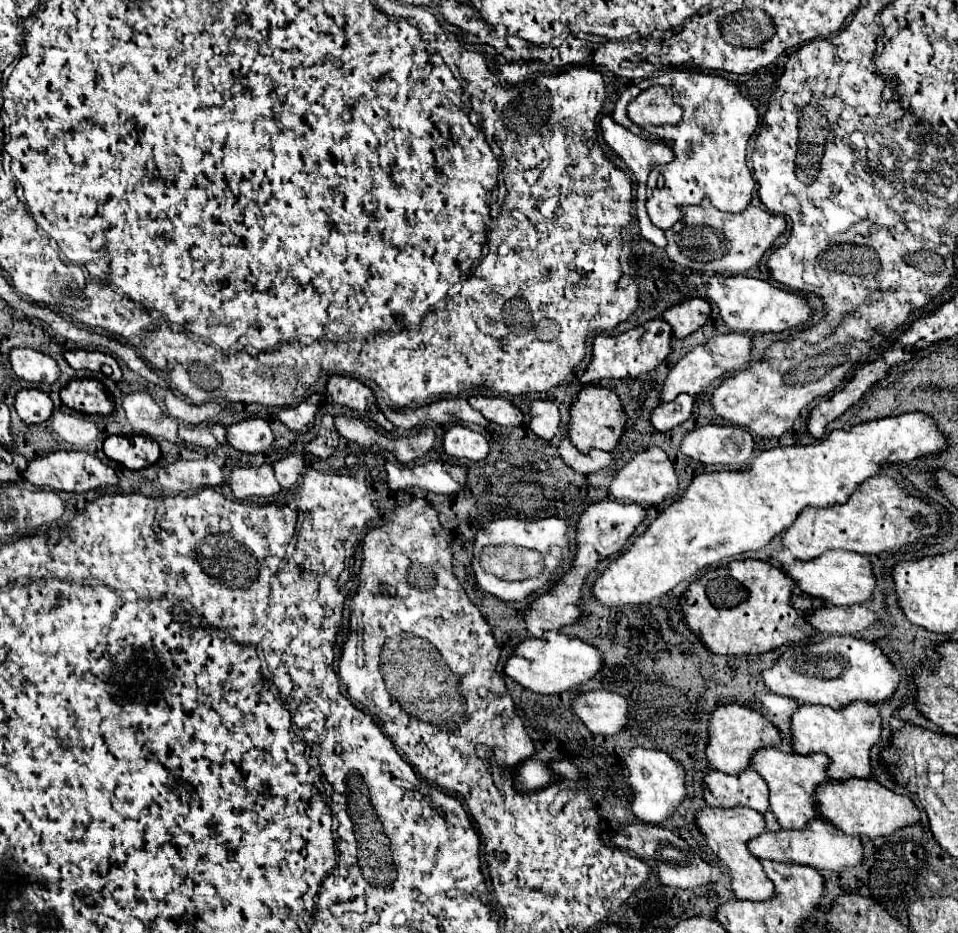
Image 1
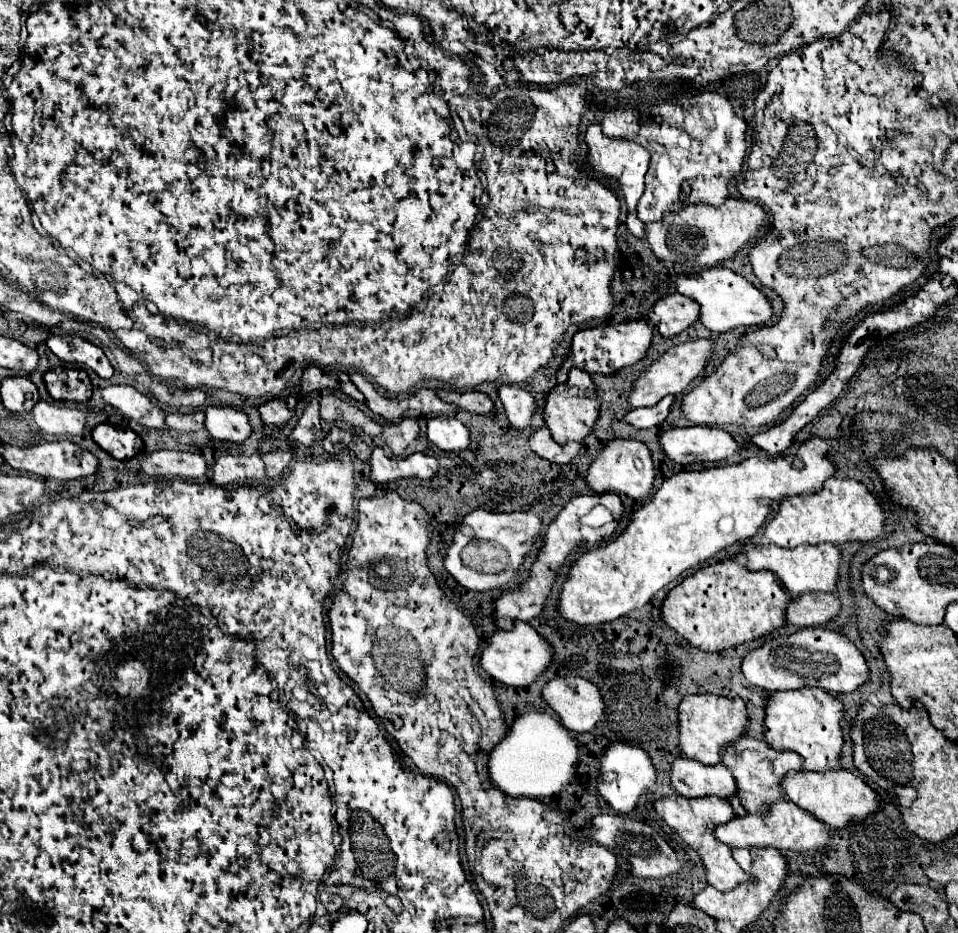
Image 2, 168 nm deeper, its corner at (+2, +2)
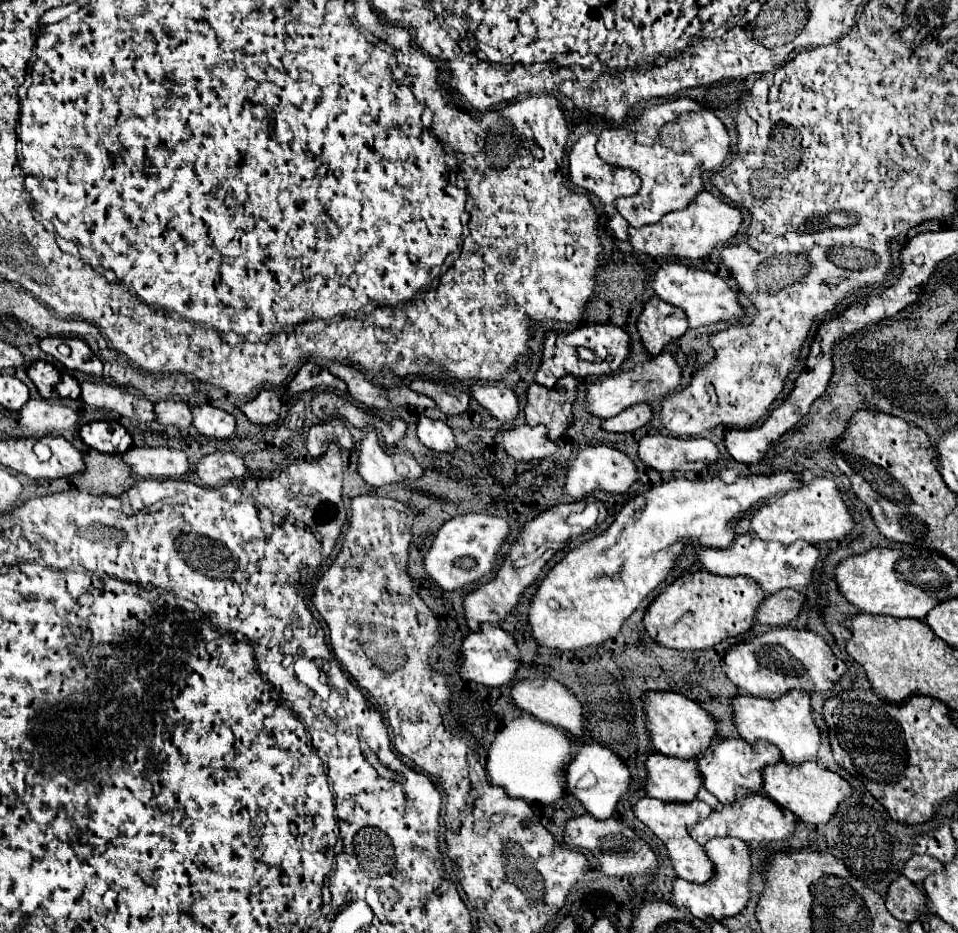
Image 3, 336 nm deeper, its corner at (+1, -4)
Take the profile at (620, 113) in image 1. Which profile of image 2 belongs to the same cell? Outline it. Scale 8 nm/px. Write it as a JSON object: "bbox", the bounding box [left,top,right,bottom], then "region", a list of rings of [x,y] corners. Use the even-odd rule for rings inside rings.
{"bbox":[601,93,747,223],"region":[[[695,93],[695,95],[673,95],[673,99],[659,99],[659,105],[651,103],[651,113],[655,113],[655,117],[663,119],[659,123],[641,123],[637,121],[635,109],[627,109],[625,107],[615,107],[611,109],[605,119],[601,121],[603,133],[607,137],[625,137],[631,139],[639,145],[645,145],[651,153],[651,163],[649,163],[649,171],[645,175],[645,193],[639,199],[637,205],[637,213],[639,219],[643,223],[653,223],[653,221],[661,221],[665,213],[671,211],[679,211],[683,209],[683,205],[697,205],[697,203],[707,203],[707,205],[723,205],[723,201],[727,201],[731,197],[729,187],[731,183],[735,183],[737,175],[741,173],[743,161],[745,161],[745,129],[747,123],[735,115],[733,105],[729,103],[727,97],[719,95],[719,93]]]}

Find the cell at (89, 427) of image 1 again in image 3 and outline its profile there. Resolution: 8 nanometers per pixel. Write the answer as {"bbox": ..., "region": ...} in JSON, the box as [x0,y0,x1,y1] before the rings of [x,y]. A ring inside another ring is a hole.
{"bbox":[20,399,76,435],"region":[[[30,399],[20,409],[20,423],[38,435],[60,435],[76,427],[76,413],[66,405],[52,405],[46,399]]]}

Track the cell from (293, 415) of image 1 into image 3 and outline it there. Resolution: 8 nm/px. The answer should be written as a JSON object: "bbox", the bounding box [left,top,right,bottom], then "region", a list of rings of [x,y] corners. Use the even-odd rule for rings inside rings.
{"bbox":[240,387,280,425],"region":[[[280,387],[276,389],[262,389],[252,401],[240,405],[242,413],[258,425],[272,425],[278,421],[280,413]]]}

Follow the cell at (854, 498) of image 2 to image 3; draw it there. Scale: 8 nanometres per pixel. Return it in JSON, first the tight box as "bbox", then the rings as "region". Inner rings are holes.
{"bbox":[750,477,854,545],"region":[[[814,477],[812,481],[804,483],[796,491],[788,491],[772,499],[770,503],[762,505],[760,509],[756,509],[750,517],[750,527],[756,533],[756,537],[764,541],[778,541],[778,543],[790,545],[798,539],[808,543],[844,539],[852,531],[854,521],[834,481],[828,477]]]}

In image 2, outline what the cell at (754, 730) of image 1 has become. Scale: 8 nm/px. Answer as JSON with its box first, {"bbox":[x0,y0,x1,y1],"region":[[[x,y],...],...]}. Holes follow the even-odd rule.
{"bbox":[679,693,749,765],"region":[[[713,693],[705,695],[687,695],[681,705],[679,705],[679,739],[681,739],[681,749],[689,759],[695,759],[705,765],[717,765],[721,763],[723,749],[731,745],[731,741],[737,741],[739,737],[747,735],[747,725],[749,725],[749,715],[745,709],[743,699],[735,697],[719,697]]]}

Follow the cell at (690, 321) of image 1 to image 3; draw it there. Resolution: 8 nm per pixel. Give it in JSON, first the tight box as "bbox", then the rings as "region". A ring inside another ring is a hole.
{"bbox":[636,297,688,357],"region":[[[652,297],[644,305],[644,311],[640,313],[636,327],[648,355],[656,357],[670,341],[684,335],[684,331],[688,329],[688,319],[684,311],[680,311],[678,307],[672,307]]]}

